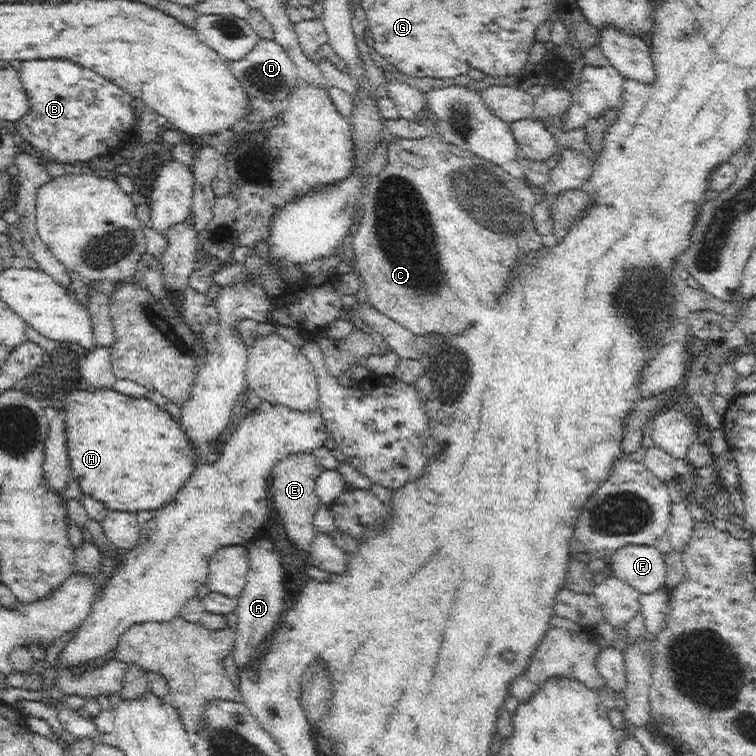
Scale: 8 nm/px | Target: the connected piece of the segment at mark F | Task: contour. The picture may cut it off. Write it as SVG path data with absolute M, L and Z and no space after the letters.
M625 546L612 562L614 576L634 587L640 595L656 593L667 586L666 560L653 546Z

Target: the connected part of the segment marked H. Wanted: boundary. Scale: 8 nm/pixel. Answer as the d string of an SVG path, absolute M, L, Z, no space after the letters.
M113 389L78 390L62 400L62 408L70 430L66 442L70 474L76 482L80 482L80 492L84 497L94 498L110 512L160 508L172 501L180 486L190 478L194 470L194 454L188 450L184 434L180 434L179 423L170 418L168 411L160 409L149 399L130 398Z

